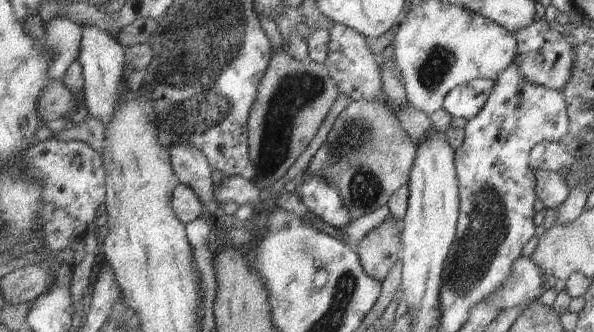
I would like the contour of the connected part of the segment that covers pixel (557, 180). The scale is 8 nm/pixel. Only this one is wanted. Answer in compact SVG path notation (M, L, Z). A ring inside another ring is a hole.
M535 171L535 177L537 195L546 209L558 208L567 201L571 188L564 175L559 172Z

